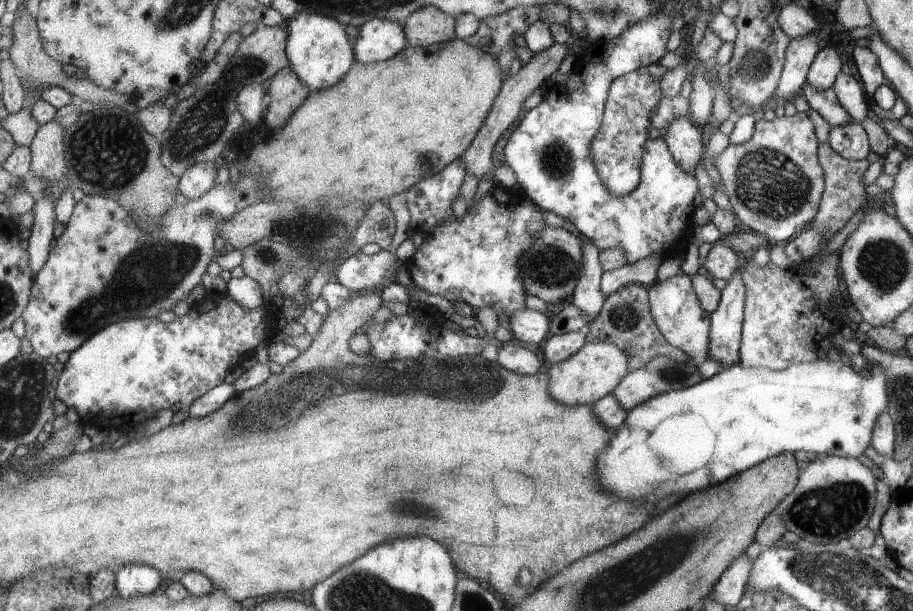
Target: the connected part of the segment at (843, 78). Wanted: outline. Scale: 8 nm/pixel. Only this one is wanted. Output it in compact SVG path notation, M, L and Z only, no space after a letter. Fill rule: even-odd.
M841 72L832 88L838 94L840 104L851 113L852 120L860 123L871 114L869 101L856 78Z

